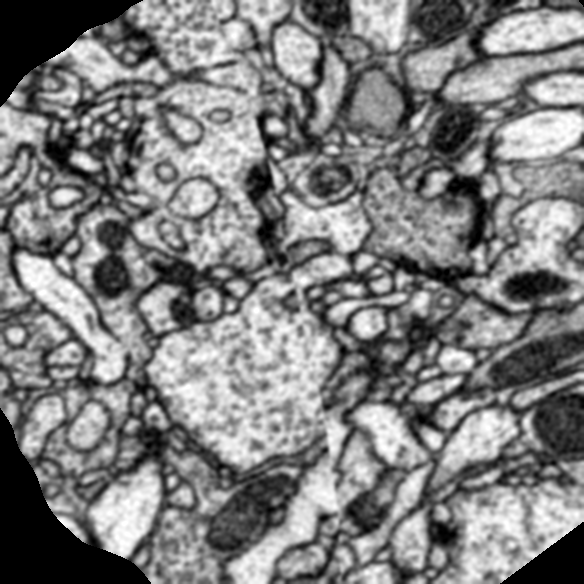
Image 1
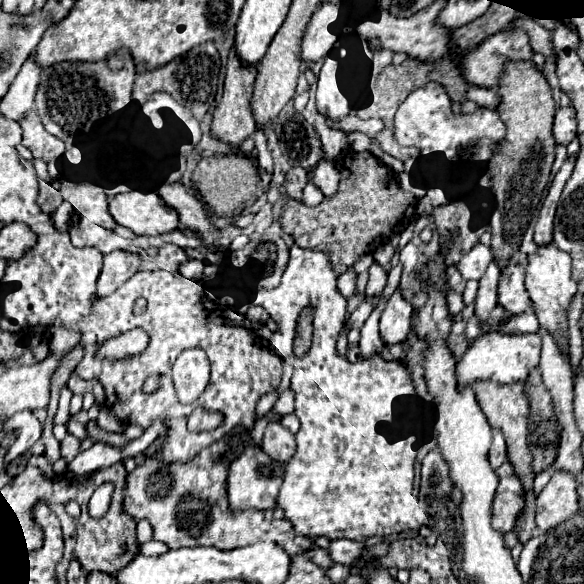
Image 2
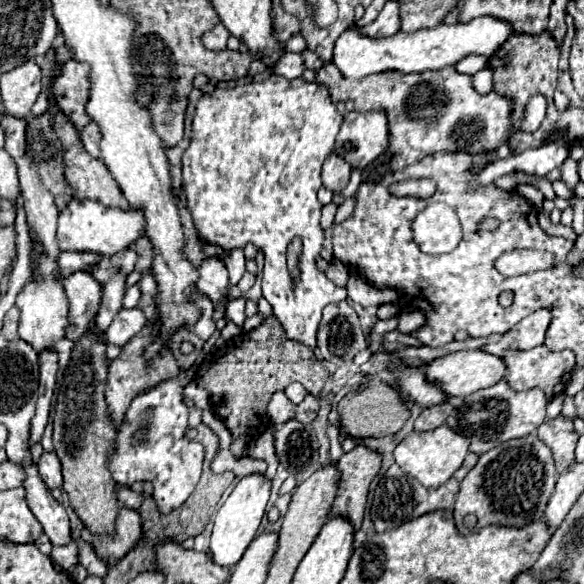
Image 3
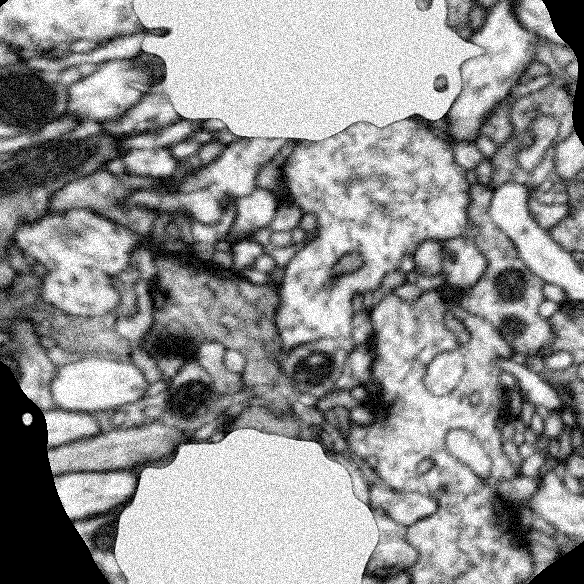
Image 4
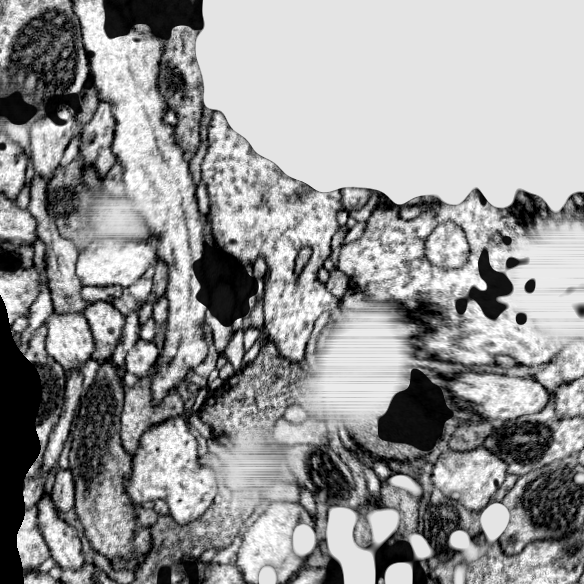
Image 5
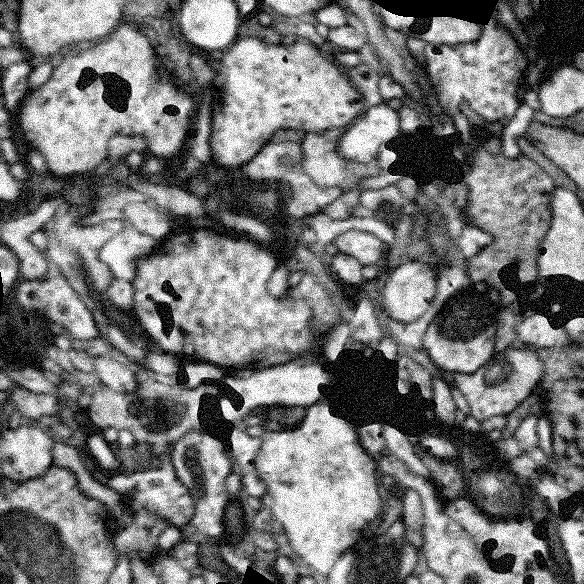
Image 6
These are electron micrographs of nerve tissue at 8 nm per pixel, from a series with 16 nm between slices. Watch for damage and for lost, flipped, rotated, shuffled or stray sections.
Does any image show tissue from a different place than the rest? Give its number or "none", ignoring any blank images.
6

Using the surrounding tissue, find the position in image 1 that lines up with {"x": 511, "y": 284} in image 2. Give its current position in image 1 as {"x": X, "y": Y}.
{"x": 460, "y": 403}

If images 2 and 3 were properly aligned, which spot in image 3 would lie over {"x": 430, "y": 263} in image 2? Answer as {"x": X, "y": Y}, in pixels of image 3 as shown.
{"x": 179, "y": 322}

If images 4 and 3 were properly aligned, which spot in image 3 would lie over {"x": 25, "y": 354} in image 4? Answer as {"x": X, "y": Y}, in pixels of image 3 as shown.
{"x": 183, "y": 571}

